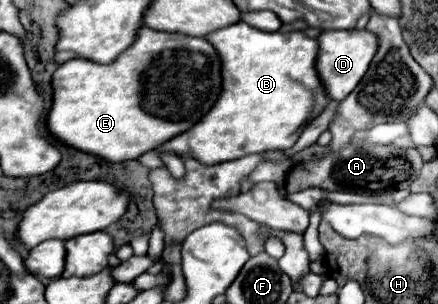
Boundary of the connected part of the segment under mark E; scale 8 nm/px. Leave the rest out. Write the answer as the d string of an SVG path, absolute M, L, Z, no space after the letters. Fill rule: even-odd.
M143 26L137 32L135 44L111 64L97 64L87 58L73 58L61 64L53 76L53 90L49 130L59 140L105 160L131 160L183 134L213 108L221 94L221 60L217 50L205 38L157 32Z

